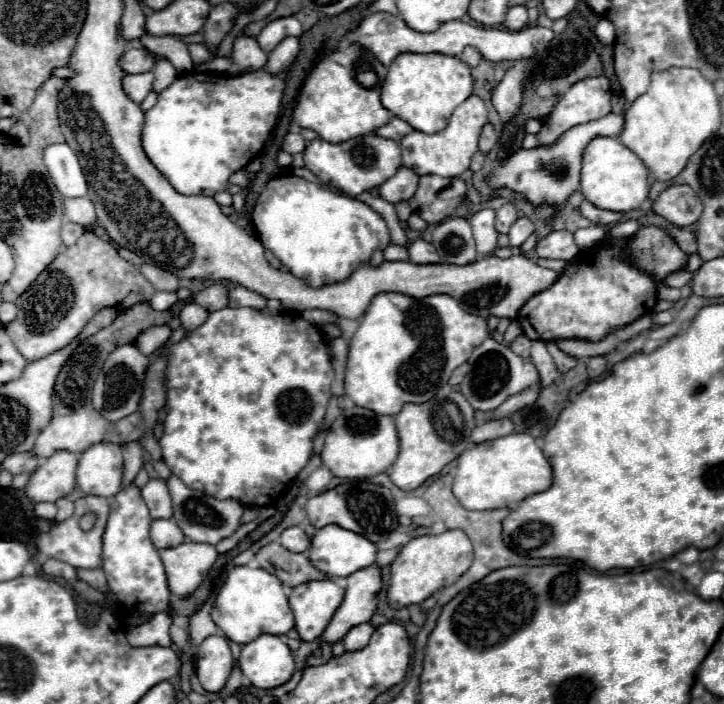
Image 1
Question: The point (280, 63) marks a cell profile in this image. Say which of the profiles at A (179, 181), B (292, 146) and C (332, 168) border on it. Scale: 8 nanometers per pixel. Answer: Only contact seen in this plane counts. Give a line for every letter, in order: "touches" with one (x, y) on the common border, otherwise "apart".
A: touches (270, 73)
B: apart
C: apart

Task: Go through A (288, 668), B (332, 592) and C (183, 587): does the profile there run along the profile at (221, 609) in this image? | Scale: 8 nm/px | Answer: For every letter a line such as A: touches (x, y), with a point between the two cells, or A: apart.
A: touches (263, 633)
B: touches (290, 609)
C: apart

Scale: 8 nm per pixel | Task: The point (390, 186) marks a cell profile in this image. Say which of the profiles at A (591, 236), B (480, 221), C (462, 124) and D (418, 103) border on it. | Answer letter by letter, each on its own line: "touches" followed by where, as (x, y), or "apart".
A: apart
B: apart
C: touches (411, 170)
D: apart

